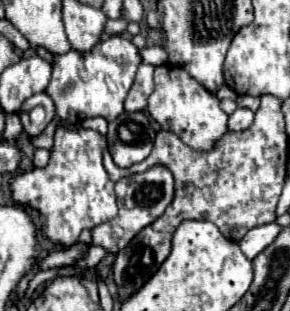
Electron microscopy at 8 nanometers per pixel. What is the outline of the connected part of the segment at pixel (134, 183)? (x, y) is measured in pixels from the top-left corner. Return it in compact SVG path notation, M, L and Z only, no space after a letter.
M155 165L151 169L147 169L145 173L139 175L131 175L125 179L119 179L115 183L115 193L117 193L117 203L119 203L119 213L117 217L93 227L93 245L101 245L105 247L109 253L119 253L121 249L127 247L127 243L147 225L151 225L163 211L165 207L173 201L173 175L169 173L169 169Z

